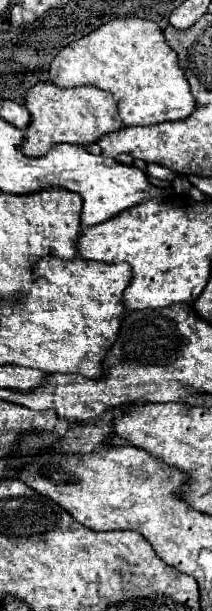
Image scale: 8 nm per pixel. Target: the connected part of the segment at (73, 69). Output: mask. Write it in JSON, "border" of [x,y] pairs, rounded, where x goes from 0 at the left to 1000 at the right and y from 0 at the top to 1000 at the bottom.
{"border":[[[656,26],[533,29],[486,43],[467,43],[458,49],[420,52],[410,59],[288,79],[231,108],[231,128],[250,137],[288,144],[458,141],[476,147],[524,151],[542,157],[542,170],[590,206],[693,206],[693,203],[750,203],[778,196],[863,196],[920,177],[892,134],[854,118],[854,111],[835,108],[825,82],[797,79],[797,72],[778,69],[769,49],[731,36]]]}

